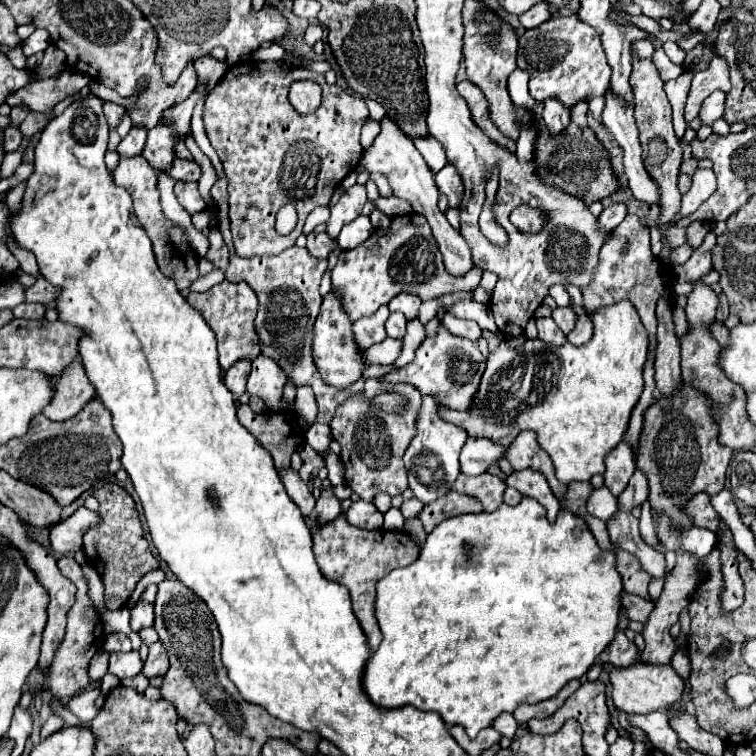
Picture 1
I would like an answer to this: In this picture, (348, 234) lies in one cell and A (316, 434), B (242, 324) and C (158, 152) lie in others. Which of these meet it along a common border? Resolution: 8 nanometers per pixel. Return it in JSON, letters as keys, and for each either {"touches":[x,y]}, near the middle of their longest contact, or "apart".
{"A":"apart","B":"apart","C":"apart"}

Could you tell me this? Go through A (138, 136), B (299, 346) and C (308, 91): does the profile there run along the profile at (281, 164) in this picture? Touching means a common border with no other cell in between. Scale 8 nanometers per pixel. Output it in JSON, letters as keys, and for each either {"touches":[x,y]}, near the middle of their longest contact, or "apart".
{"A":"apart","B":{"touches":[231,233]},"C":{"touches":[292,104]}}

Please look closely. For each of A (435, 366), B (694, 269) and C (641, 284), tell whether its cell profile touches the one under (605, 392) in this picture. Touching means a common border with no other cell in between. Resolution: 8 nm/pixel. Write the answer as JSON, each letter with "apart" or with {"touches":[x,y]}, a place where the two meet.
{"A":{"touches":[472,396]},"B":"apart","C":{"touches":[646,356]}}

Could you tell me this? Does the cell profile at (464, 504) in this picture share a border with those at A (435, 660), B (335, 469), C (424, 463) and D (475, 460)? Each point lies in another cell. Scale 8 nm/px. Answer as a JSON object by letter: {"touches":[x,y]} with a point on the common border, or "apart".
{"A":{"touches":[453,517]},"B":"apart","C":{"touches":[438,498]},"D":"apart"}

